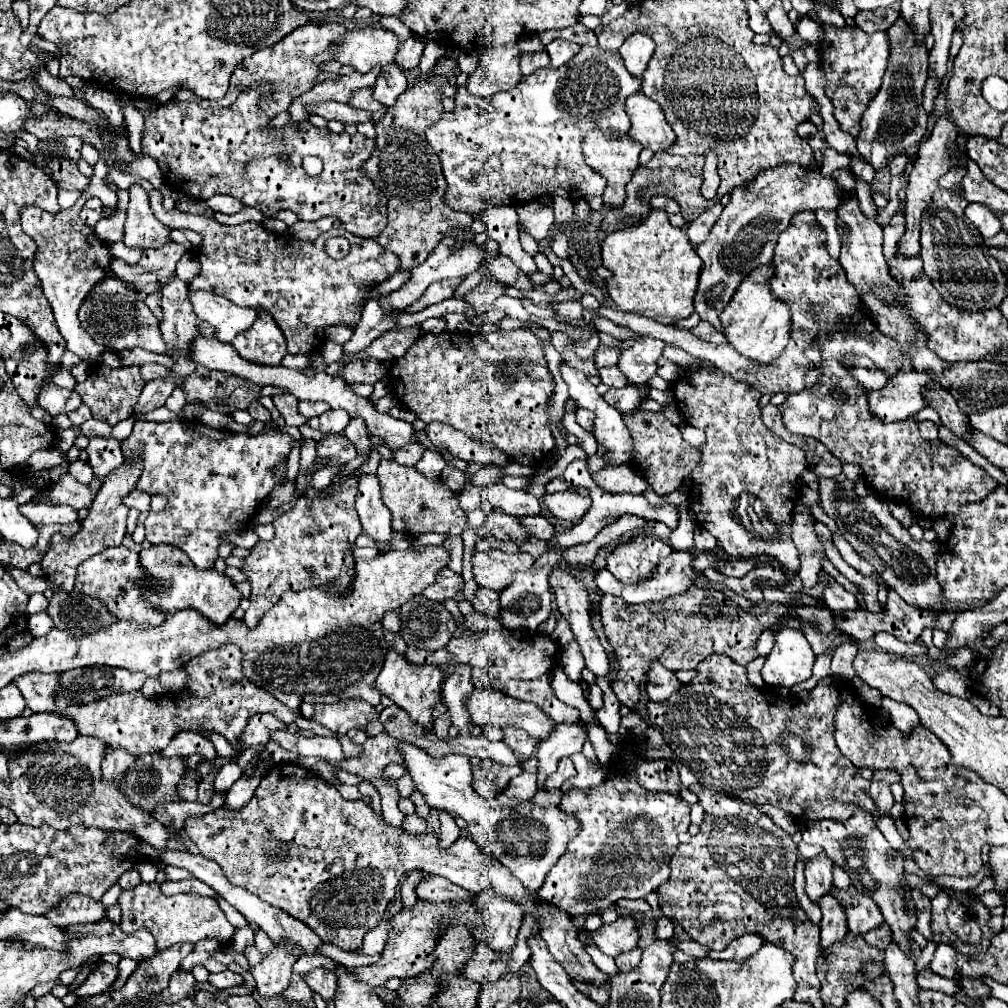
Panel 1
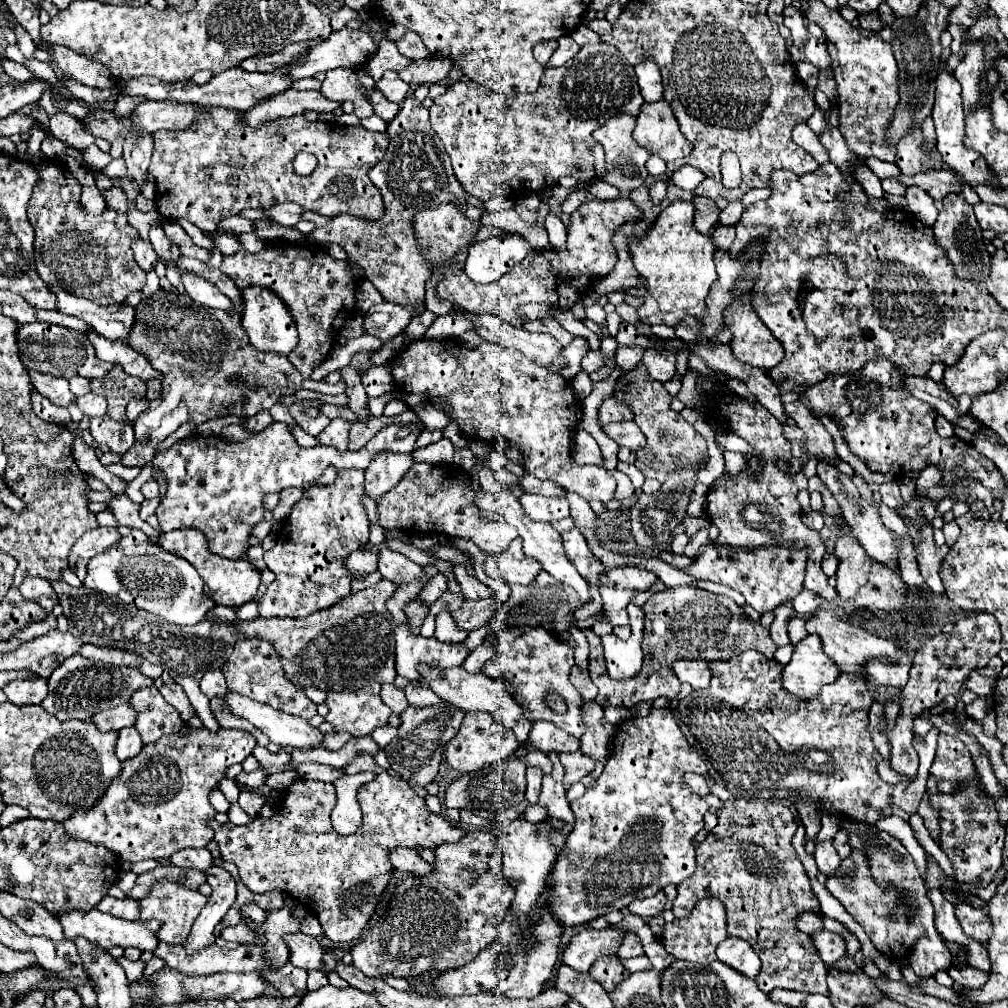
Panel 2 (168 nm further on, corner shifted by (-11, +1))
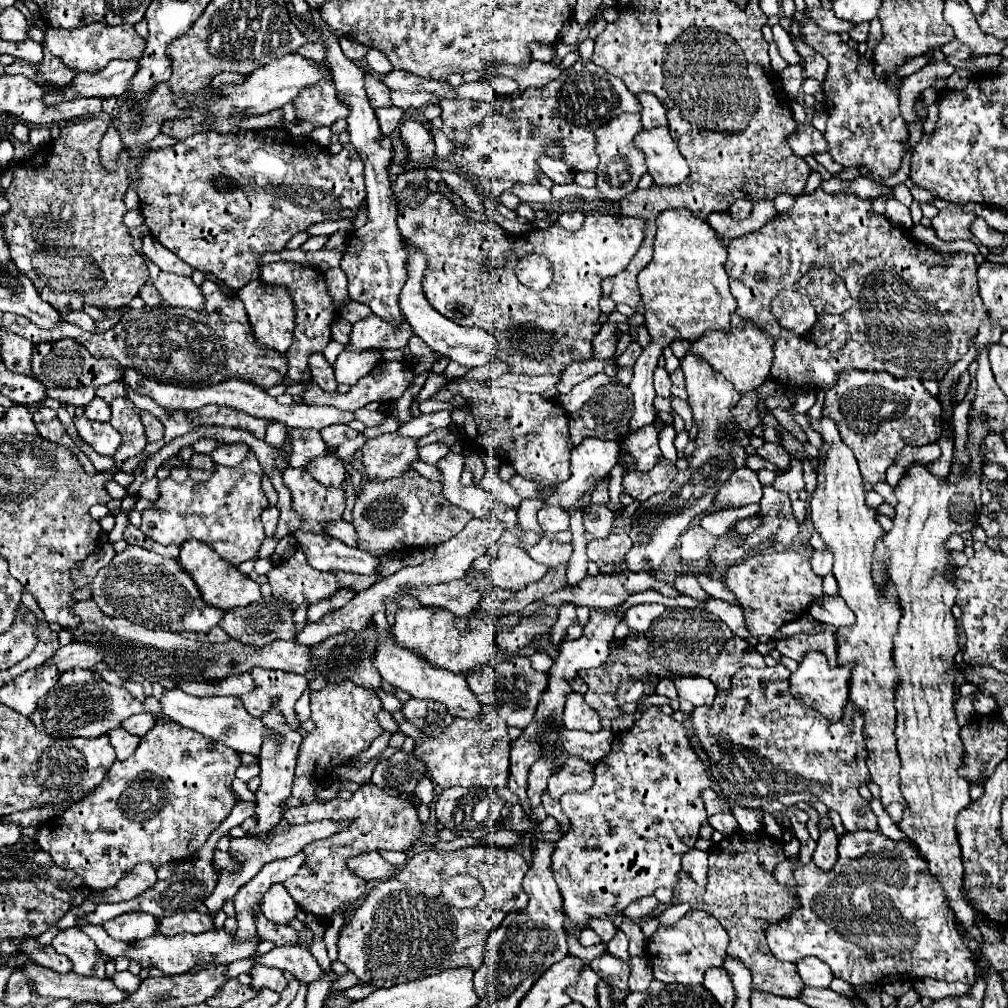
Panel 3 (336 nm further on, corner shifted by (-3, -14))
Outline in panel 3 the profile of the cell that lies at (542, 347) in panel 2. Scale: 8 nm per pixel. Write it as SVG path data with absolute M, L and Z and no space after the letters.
M405 243L405 251L407 251L407 283L401 291L401 299L399 299L399 307L401 311L405 313L407 321L411 323L415 335L419 335L435 353L443 353L447 355L449 359L473 369L473 367L479 367L479 365L485 365L493 359L493 355L497 353L499 349L499 341L485 329L479 329L479 327L463 327L463 325L457 325L455 321L449 321L447 317L443 317L439 311L435 311L429 301L425 299L423 295L423 289L421 289L421 281L423 281L423 271L427 267L427 261L425 261L425 255L417 249L417 247L411 247Z

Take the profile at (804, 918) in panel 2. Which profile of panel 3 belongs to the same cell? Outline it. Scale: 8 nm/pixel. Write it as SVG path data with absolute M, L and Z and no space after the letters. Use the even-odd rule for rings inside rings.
M855 831L845 833L839 841L839 859L831 871L817 871L813 863L793 865L791 861L781 863L775 869L775 879L781 887L787 887L799 895L801 907L787 919L767 929L767 945L779 961L797 963L805 955L819 957L825 961L833 975L843 977L853 987L861 983L887 985L895 981L915 981L921 977L941 981L961 981L973 985L977 969L971 959L971 951L963 945L957 929L955 915L945 901L945 893L939 881L929 873L925 859L905 841L891 841L879 831ZM883 877L895 877L895 885L889 885ZM855 895L867 895L867 915L857 915L851 921L851 901ZM873 925L881 925L881 937L873 935Z

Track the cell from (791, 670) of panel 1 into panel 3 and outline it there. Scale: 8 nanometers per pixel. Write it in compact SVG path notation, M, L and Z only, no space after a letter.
M811 651L803 657L797 671L789 677L789 693L807 707L815 707L819 715L829 721L837 721L843 715L843 707L849 699L849 667L829 667L827 659L819 651Z

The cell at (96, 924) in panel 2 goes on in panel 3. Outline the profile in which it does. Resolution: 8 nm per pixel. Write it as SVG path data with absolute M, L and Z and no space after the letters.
M221 929L221 931L205 931L199 935L179 933L173 937L151 935L145 939L137 939L137 941L129 943L129 951L125 953L125 957L131 961L137 961L143 969L159 969L165 975L179 975L179 973L187 973L195 961L201 961L201 963L209 963L209 961L233 963L235 959L251 957L255 953L255 949L257 949L257 945L251 941L235 945L233 935L229 935L225 929Z

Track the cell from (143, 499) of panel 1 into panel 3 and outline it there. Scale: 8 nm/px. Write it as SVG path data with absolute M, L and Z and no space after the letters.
M147 479L143 485L141 485L141 489L139 489L139 497L141 499L149 499L149 501L155 501L157 497L159 497L159 491L157 491L157 483L159 483L159 479Z

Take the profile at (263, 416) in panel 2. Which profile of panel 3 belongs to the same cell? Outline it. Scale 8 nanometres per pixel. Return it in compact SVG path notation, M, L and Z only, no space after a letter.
M227 443L227 445L221 445L217 451L213 451L211 457L213 457L215 465L235 467L245 459L247 451L249 451L249 447L245 443Z

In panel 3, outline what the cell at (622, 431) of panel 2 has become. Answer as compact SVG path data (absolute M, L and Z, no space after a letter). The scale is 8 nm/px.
M647 425L635 433L631 433L627 439L619 443L621 451L629 453L635 461L629 465L629 471L649 471L661 457L659 443L657 443L657 431L653 425Z

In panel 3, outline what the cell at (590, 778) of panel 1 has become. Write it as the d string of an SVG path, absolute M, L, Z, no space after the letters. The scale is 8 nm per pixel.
M573 693L567 697L565 713L563 713L563 727L583 729L587 733L595 733L601 729L599 715L585 703L583 695L579 695L579 693Z

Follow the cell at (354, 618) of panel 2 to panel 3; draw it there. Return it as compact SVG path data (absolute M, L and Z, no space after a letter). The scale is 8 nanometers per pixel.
M365 627L361 633L345 631L345 633L339 633L339 635L331 635L323 643L311 647L311 661L309 663L315 671L315 675L325 677L325 681L329 685L343 683L343 681L353 681L359 687L379 691L383 679L381 679L377 667L373 665L373 657L375 657L375 649L377 649L375 637L377 637L377 633L371 631L369 627Z

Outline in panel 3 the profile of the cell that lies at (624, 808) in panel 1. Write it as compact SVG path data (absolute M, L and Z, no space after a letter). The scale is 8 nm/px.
M649 707L641 719L633 725L633 729L629 731L623 731L623 733L617 733L615 739L613 739L613 745L611 745L611 751L595 765L595 781L591 785L591 789L587 789L585 793L565 793L559 801L563 805L563 811L565 815L569 817L569 831L557 841L557 847L553 851L553 865L551 869L555 871L555 881L559 885L559 891L563 895L563 913L579 927L585 927L591 919L617 919L623 909L641 899L641 897L647 897L647 895L653 895L659 887L669 887L673 889L677 883L679 883L679 873L681 873L681 857L695 847L695 841L699 839L699 829L703 823L707 823L707 813L705 813L705 807L703 807L703 801L701 801L701 791L707 789L711 785L709 781L709 775L705 773L703 769L703 763L697 759L691 743L689 743L689 737L683 729L683 725L679 721L675 721L673 717L665 715L659 711L659 707Z

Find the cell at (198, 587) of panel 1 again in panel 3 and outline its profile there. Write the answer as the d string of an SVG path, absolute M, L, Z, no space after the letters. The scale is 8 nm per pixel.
M195 539L181 545L179 565L181 565L183 571L187 571L193 577L195 585L199 587L199 593L201 593L203 601L207 605L217 607L217 609L231 611L235 607L247 607L247 605L255 603L261 597L259 585L253 579L249 579L247 575L237 571L235 567L223 563L223 559L219 559L219 555L211 547L207 547L205 543L199 543Z

